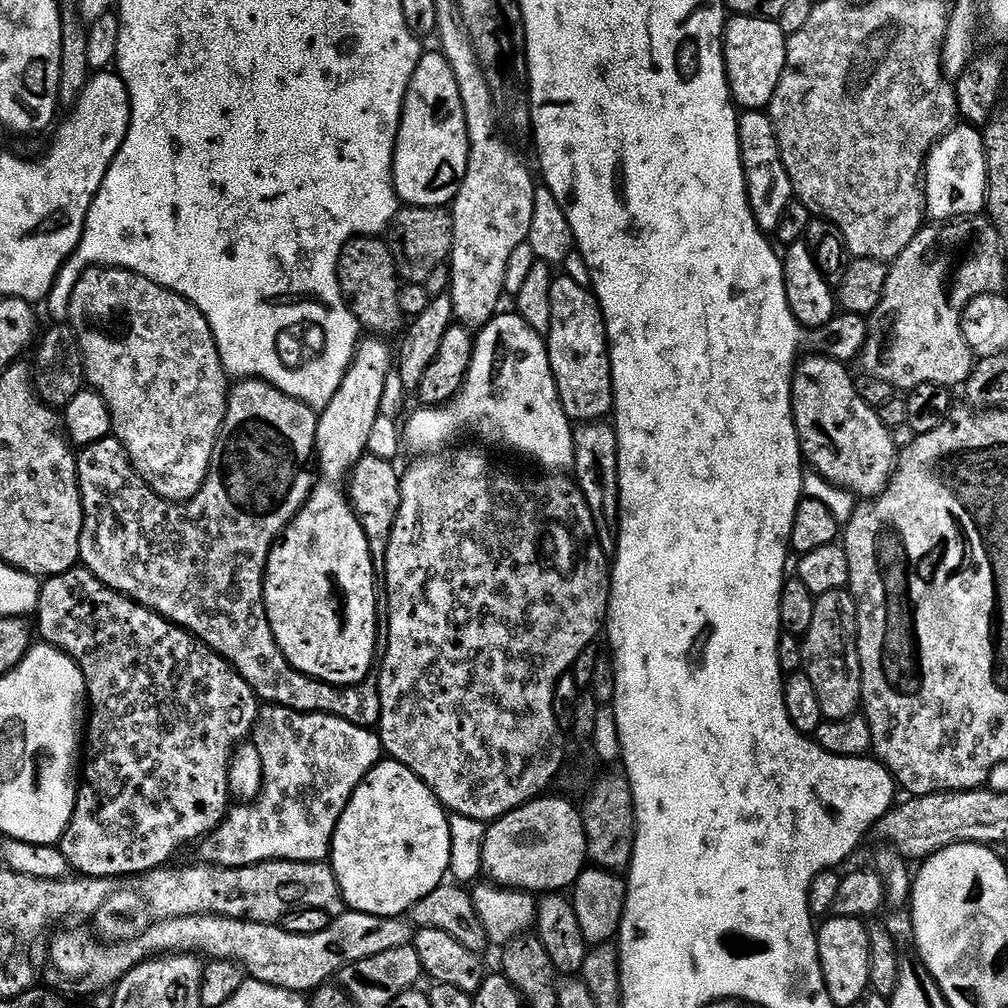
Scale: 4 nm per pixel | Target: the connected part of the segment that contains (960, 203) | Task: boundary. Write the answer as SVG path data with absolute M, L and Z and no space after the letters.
M957 126L936 141L924 165L924 195L927 215L936 222L978 216L985 211L988 153L984 150L983 135L975 127Z

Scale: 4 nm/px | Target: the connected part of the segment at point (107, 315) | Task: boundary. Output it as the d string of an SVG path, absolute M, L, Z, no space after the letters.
M95 267L89 268L78 278L68 303L67 319L72 320L71 331L76 333L76 339L80 341L80 352L84 356L84 375L87 383L99 392L100 397L106 402L112 415L112 430L115 439L124 445L137 476L143 478L163 500L183 502L194 498L194 494L198 494L208 473L210 458L214 454L214 446L216 445L216 436L220 433L220 427L226 418L226 406L230 391L230 378L224 372L222 358L218 354L218 346L214 342L214 334L210 330L206 318L190 301L183 300L178 294L174 294L138 274L128 272L125 268Z

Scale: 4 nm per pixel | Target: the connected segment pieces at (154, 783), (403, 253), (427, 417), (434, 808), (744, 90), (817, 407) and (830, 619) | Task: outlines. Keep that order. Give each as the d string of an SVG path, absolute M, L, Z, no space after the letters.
M83 566L63 572L61 576L49 576L40 585L40 601L34 613L34 620L40 623L38 636L43 643L65 652L82 670L88 687L87 707L90 715L86 720L86 755L82 760L82 783L76 793L76 809L72 821L58 845L60 853L68 859L69 865L76 868L84 878L113 878L112 876L136 876L157 871L169 863L168 860L183 844L191 840L203 841L212 835L224 823L229 811L230 793L228 790L228 765L232 763L232 753L241 742L251 737L256 727L256 718L260 714L261 701L249 684L244 681L228 661L202 640L196 639L191 632L179 628L164 616L151 608L128 599L121 592L108 588L96 575Z
M401 207L392 219L392 227L386 233L386 243L396 263L401 281L427 285L428 279L449 263L454 242L454 222L451 211L443 208Z
M515 311L503 312L479 329L468 377L460 393L439 408L417 407L408 425L403 425L403 443L407 451L409 448L420 452L416 454L436 454L447 449L451 440L469 432L488 444L501 444L520 456L529 456L549 473L563 473L574 462L574 424L560 401L548 345L545 337Z
M391 758L381 759L366 774L366 778L354 790L354 794L350 798L350 802L346 806L346 810L342 814L342 818L336 827L336 833L332 839L332 851L330 853L330 863L332 865L332 873L338 878L338 886L340 893L344 896L344 903L353 912L361 912L362 914L374 914L375 916L395 916L403 917L405 914L411 913L414 902L422 902L422 898L426 898L426 894L430 894L430 890L440 887L445 883L446 877L449 875L451 866L451 838L450 838L450 822L449 813L436 795L426 786L426 782L422 782L412 771L406 766L402 766L397 760Z
M733 15L724 25L724 68L728 72L728 85L733 101L744 110L764 110L771 105L772 95L778 90L778 82L786 66L788 37L775 19L763 16Z
M812 354L805 360L808 361L799 365L792 378L792 413L805 461L810 465L811 471L817 472L830 483L845 488L856 498L880 496L888 489L898 463L898 444L893 433L882 422L879 411L875 407L871 408L860 397L860 392L843 363L826 355Z
M839 588L816 597L810 630L802 638L804 667L802 671L814 682L818 702L822 702L825 720L841 720L857 715L862 708L862 670L860 639L856 621L856 600L851 591Z

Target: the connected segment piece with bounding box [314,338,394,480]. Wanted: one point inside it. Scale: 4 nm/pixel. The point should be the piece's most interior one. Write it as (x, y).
(342, 431)

